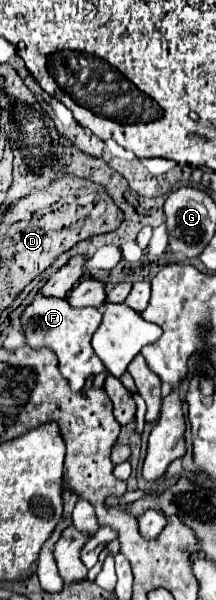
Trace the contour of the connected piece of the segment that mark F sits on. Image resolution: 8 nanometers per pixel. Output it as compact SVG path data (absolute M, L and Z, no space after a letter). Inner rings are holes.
M37 294L21 314L21 326L25 332L27 346L31 346L33 350L51 348L59 358L59 372L75 392L81 392L85 382L91 376L101 374L105 368L91 348L91 336L99 328L99 324L101 324L99 308L87 306L75 310L67 302L67 298L43 298L43 294Z

